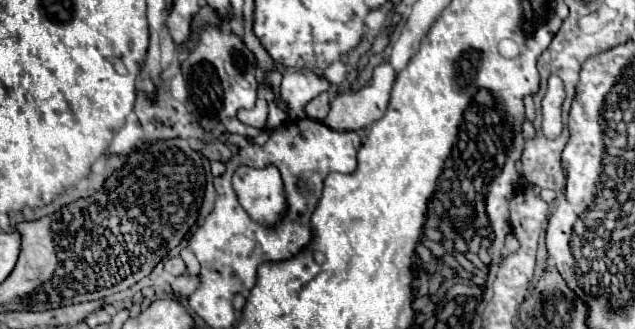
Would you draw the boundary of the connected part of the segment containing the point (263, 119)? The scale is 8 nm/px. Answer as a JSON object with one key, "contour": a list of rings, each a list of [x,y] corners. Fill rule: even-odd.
{"contour":[[[259,95],[257,97],[257,105],[253,109],[241,109],[237,113],[237,119],[245,125],[251,125],[251,127],[257,127],[257,129],[265,129],[265,123],[267,123],[267,113],[269,113],[269,107],[265,103],[265,97]]]}

